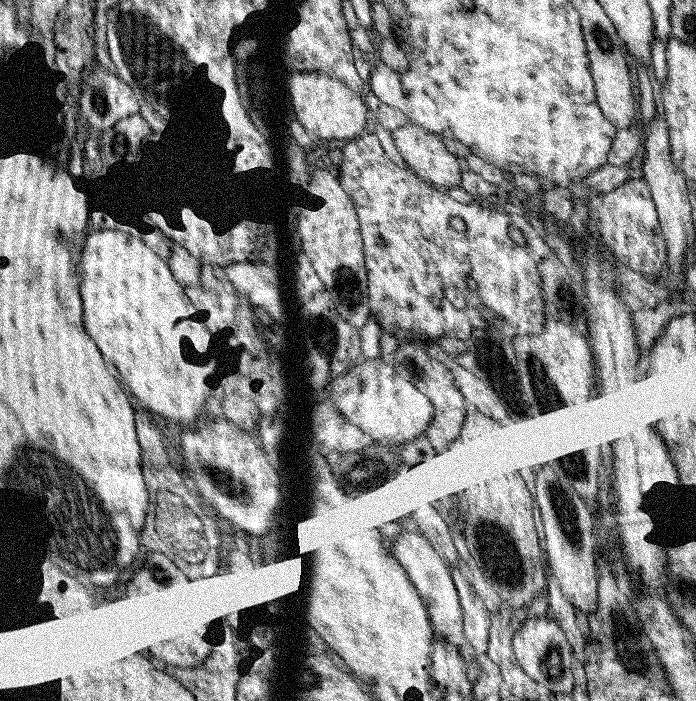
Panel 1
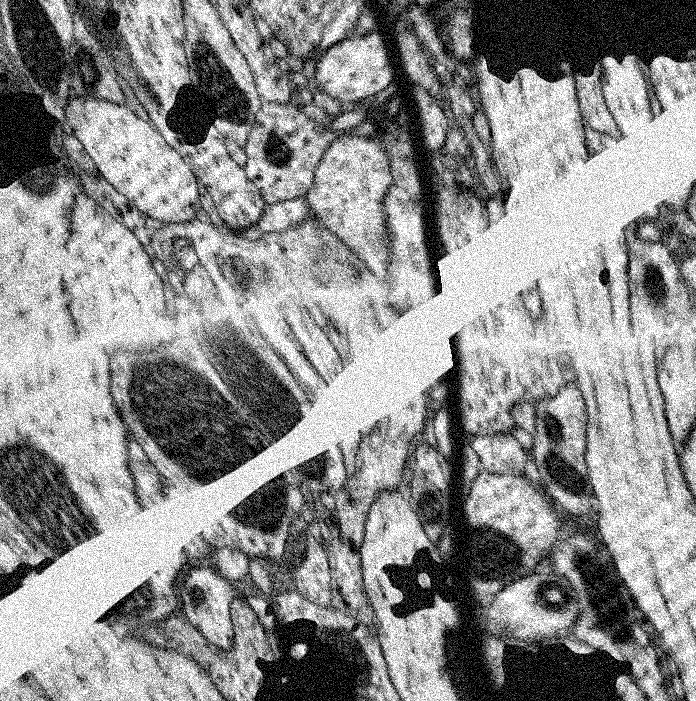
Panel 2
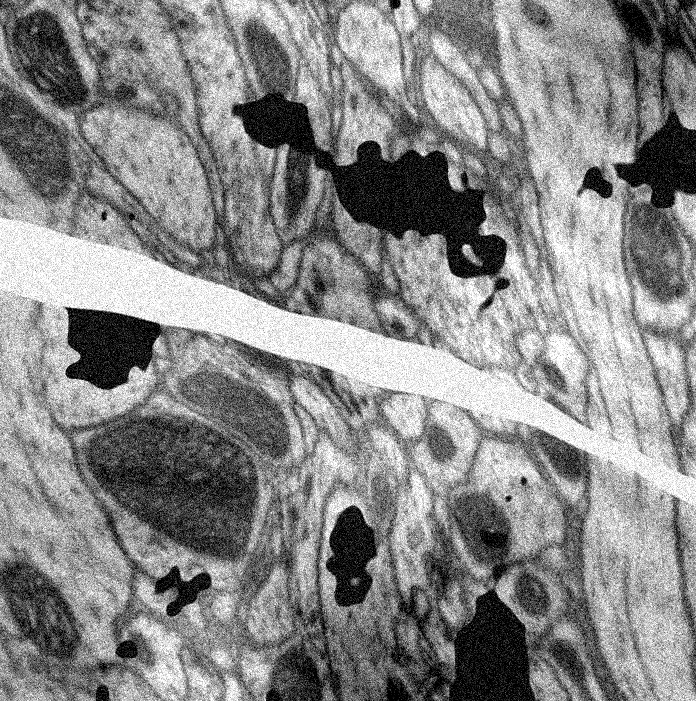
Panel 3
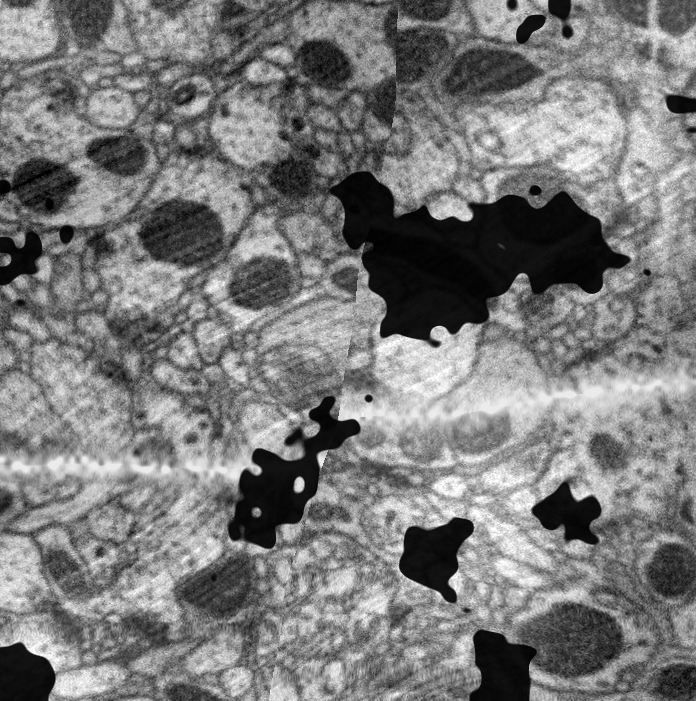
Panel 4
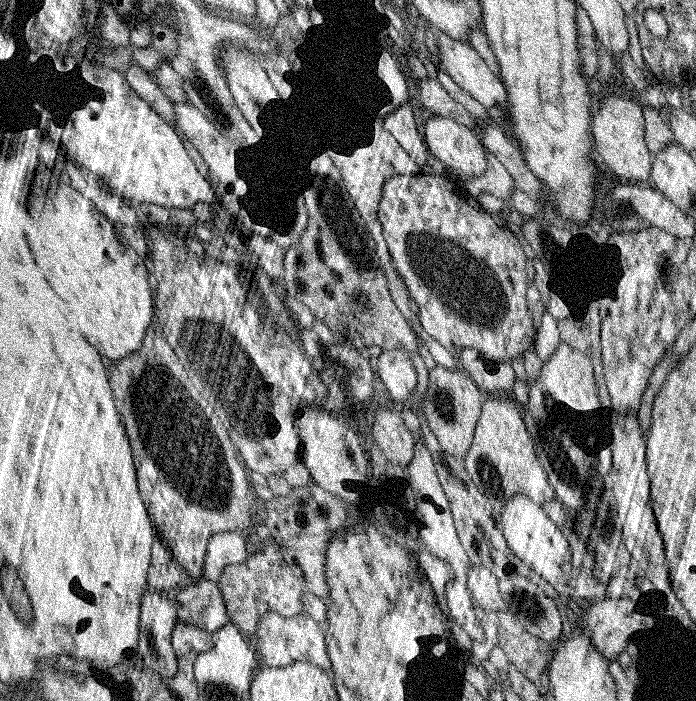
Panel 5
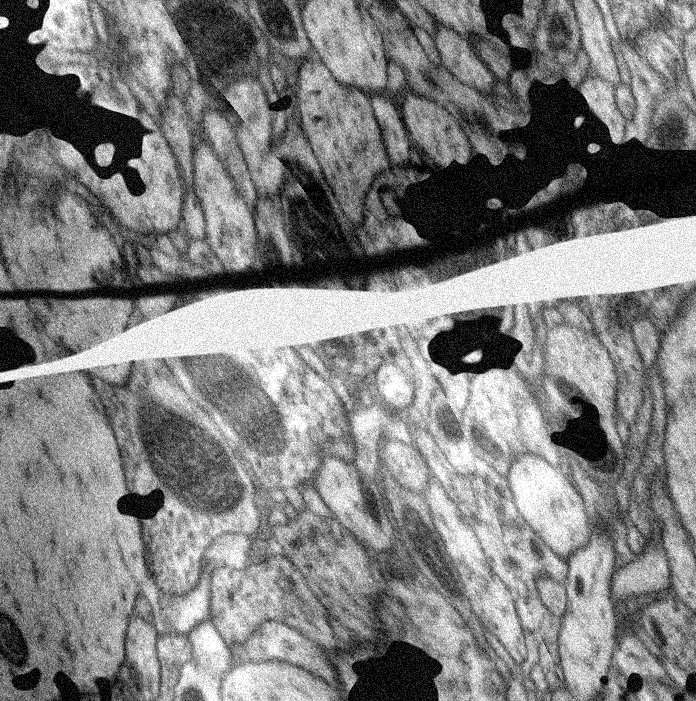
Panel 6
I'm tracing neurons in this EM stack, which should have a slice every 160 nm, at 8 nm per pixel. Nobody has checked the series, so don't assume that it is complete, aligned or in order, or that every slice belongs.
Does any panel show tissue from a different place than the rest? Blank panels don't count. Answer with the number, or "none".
4

